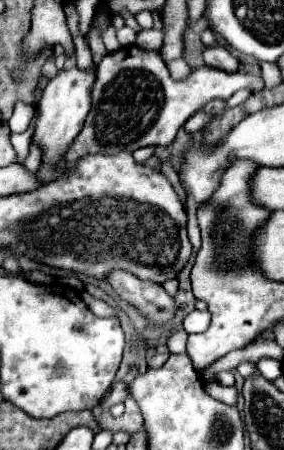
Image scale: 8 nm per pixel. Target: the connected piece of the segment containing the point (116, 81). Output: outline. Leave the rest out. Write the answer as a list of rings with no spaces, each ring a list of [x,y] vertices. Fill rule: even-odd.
[[[137,45],[123,47],[103,57],[97,65],[97,83],[93,87],[93,107],[85,127],[67,151],[67,167],[87,153],[135,151],[147,145],[171,145],[183,123],[213,99],[227,101],[235,91],[261,91],[263,77],[255,73],[227,73],[215,67],[195,67],[187,79],[175,81],[169,75],[159,51],[145,51]]]

